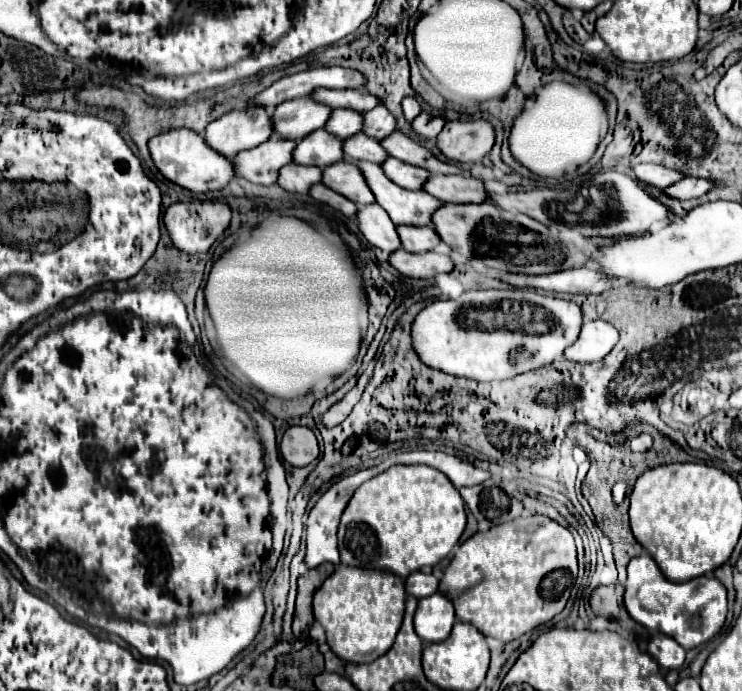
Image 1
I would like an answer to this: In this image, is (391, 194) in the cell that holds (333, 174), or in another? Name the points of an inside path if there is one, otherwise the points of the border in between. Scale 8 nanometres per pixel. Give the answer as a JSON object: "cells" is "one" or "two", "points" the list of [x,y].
{"cells":"two","points":[[350,162],[356,164],[362,175],[366,178],[368,187],[374,194],[375,202]]}

